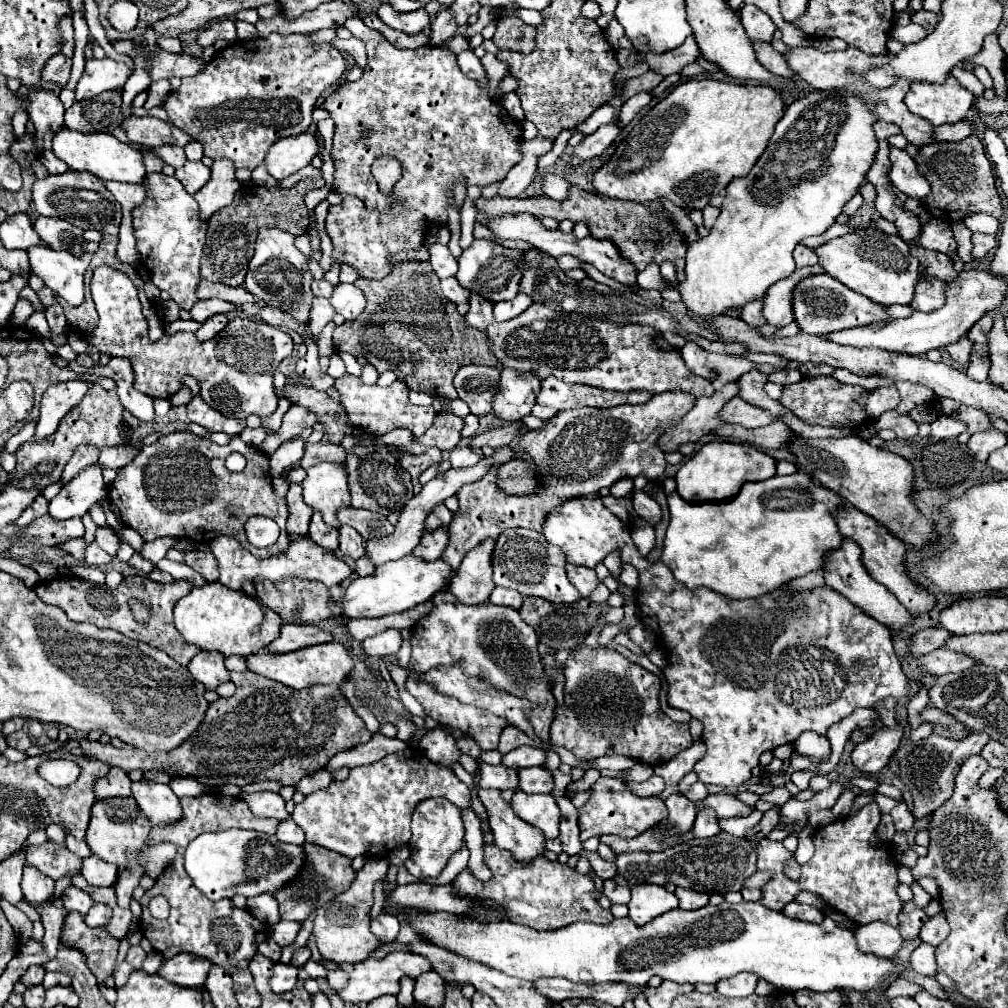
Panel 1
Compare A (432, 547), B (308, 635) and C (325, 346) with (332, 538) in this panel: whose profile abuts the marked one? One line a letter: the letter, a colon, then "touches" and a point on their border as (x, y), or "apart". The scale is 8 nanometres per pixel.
A: apart
B: apart
C: apart

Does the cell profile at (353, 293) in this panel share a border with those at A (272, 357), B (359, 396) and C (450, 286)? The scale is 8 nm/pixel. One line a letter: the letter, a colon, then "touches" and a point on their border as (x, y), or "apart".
A: apart
B: apart
C: apart

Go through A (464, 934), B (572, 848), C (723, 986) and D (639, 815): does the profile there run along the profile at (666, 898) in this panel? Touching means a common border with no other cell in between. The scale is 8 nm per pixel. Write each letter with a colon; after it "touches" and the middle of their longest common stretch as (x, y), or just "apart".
A: touches (652, 918)
B: apart
C: apart
D: apart

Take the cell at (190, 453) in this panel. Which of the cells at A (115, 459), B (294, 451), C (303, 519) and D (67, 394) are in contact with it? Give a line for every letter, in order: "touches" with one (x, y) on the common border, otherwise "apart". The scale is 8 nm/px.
A: touches (131, 460)
B: touches (268, 468)
C: touches (287, 517)
D: apart

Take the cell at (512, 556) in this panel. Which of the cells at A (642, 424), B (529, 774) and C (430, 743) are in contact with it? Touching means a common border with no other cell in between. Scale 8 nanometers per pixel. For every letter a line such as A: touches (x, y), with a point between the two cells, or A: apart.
A: touches (519, 526)
B: apart
C: apart

